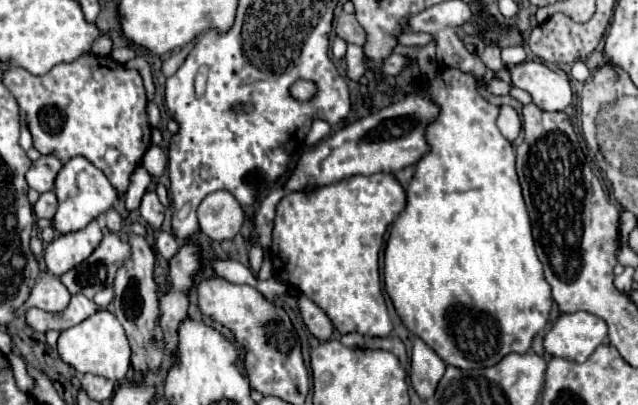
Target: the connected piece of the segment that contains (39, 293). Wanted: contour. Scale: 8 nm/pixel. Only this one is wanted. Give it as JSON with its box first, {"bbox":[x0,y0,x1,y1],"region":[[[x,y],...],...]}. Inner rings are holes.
{"bbox":[26,273,70,313],"region":[[[40,273],[36,285],[26,301],[26,307],[38,307],[46,313],[60,313],[70,303],[68,289],[50,273]]]}

